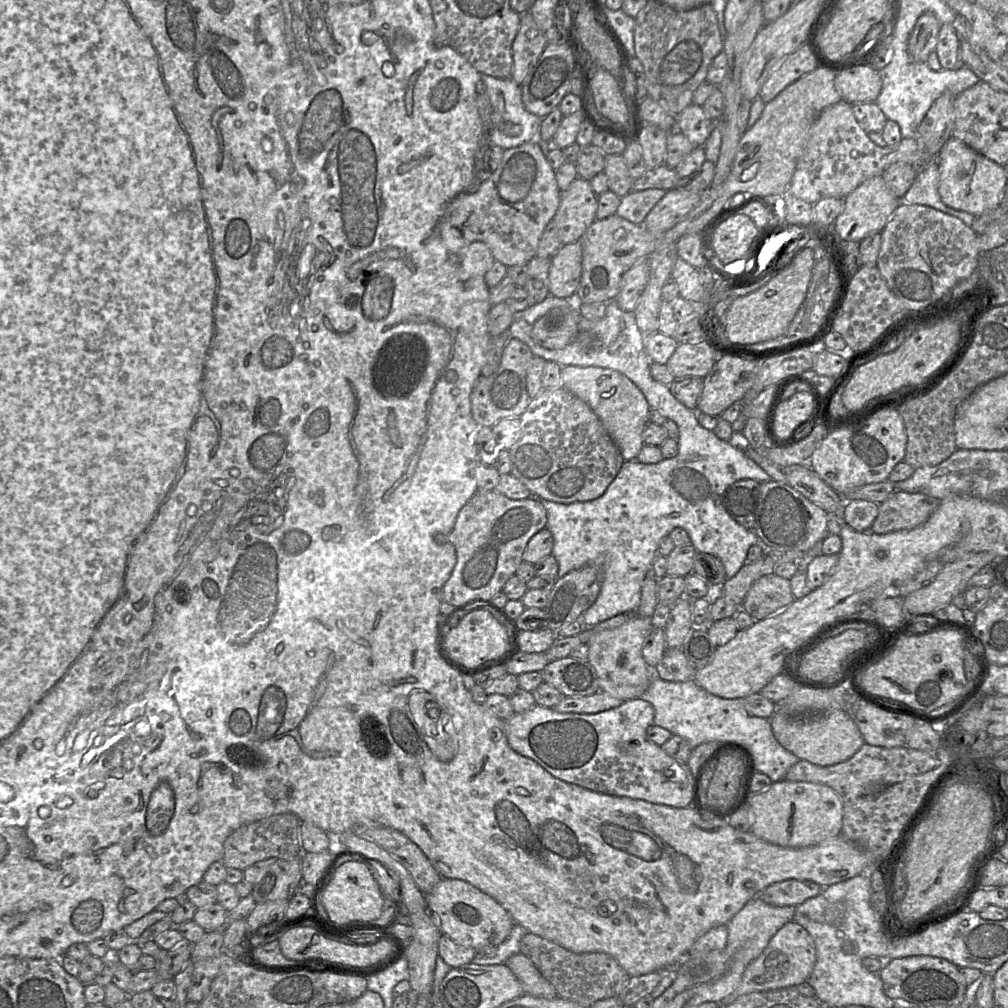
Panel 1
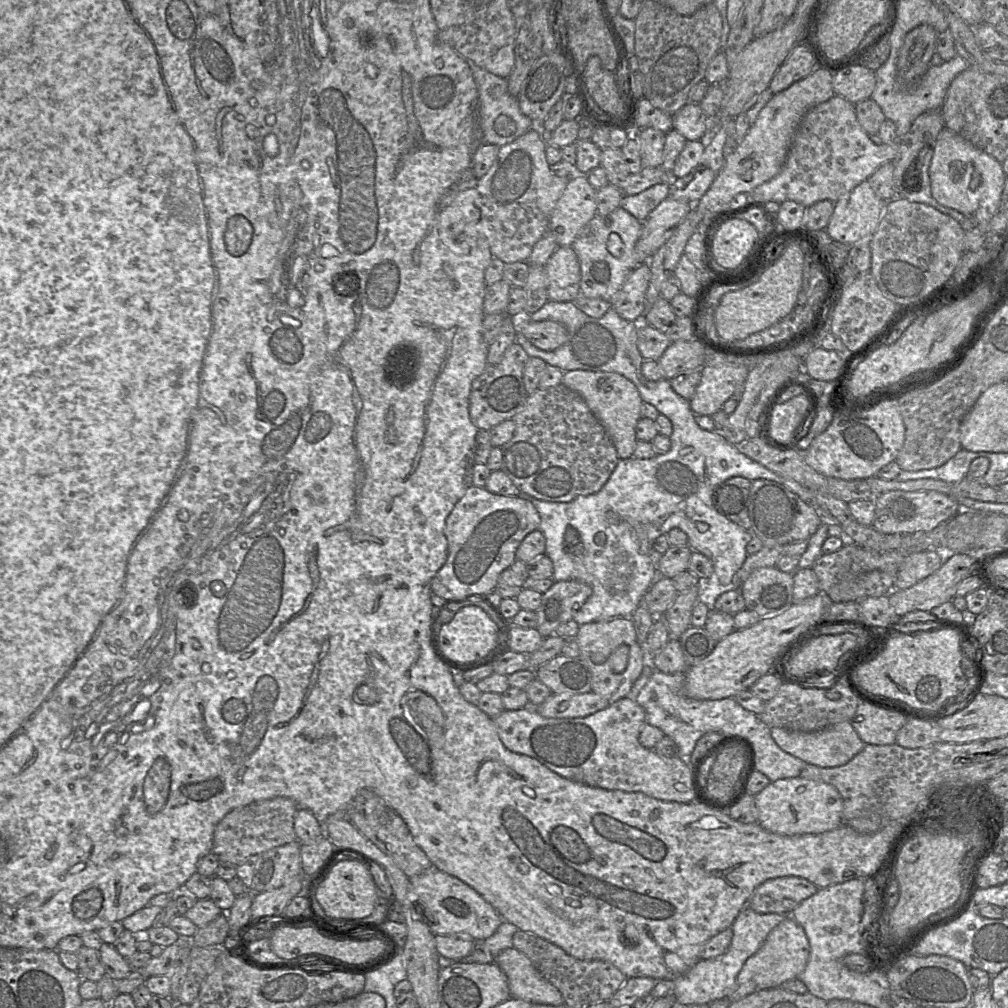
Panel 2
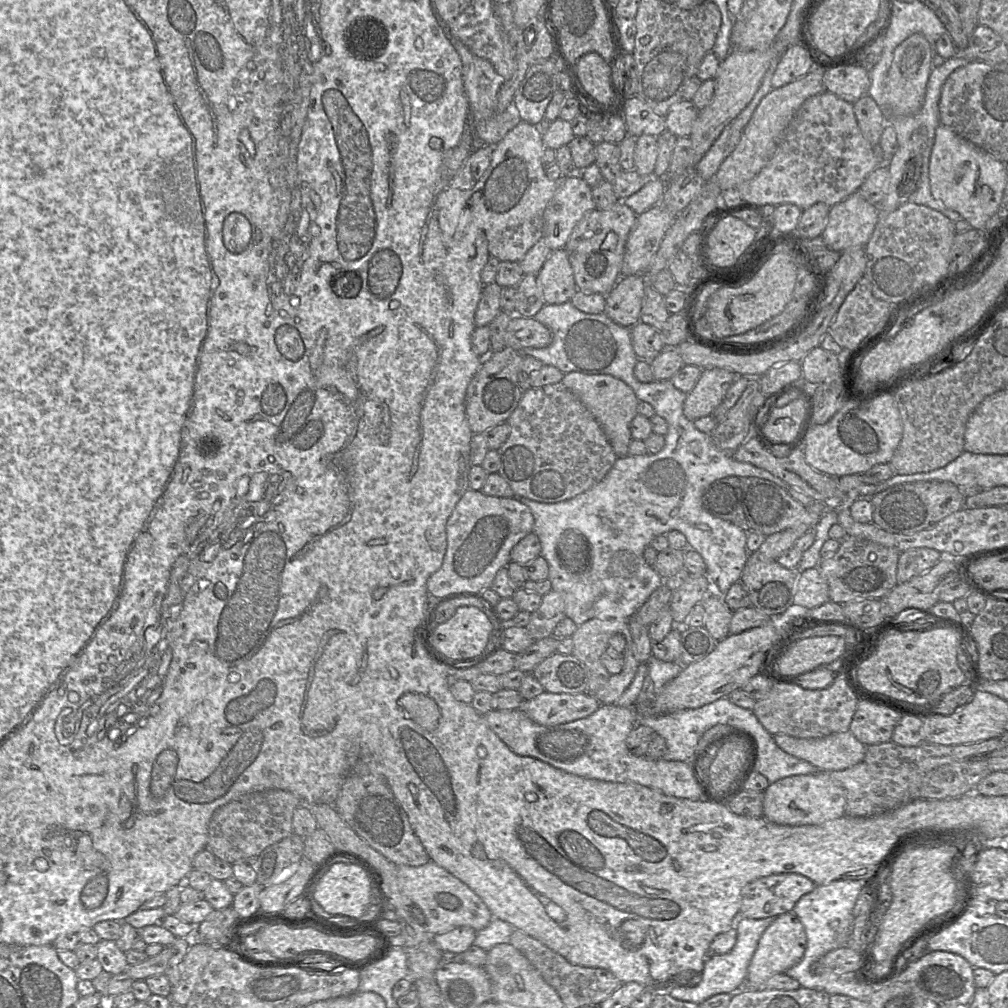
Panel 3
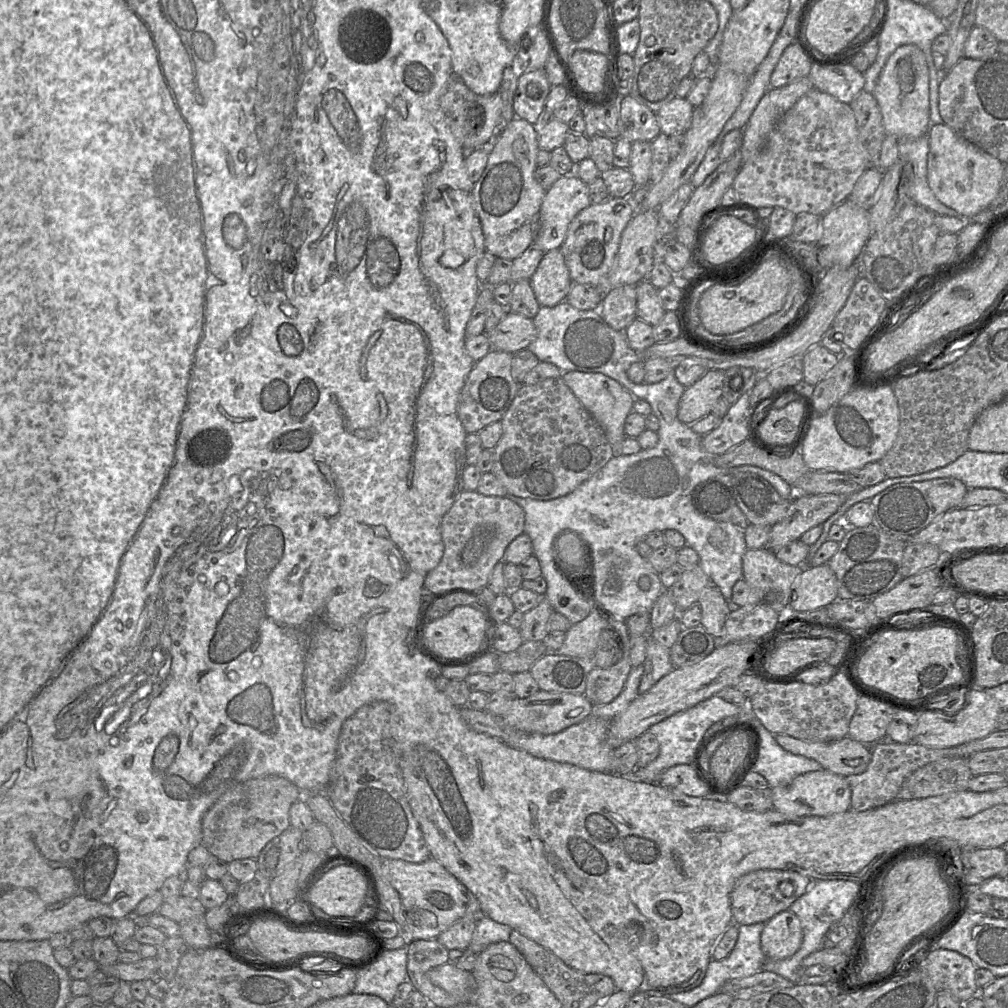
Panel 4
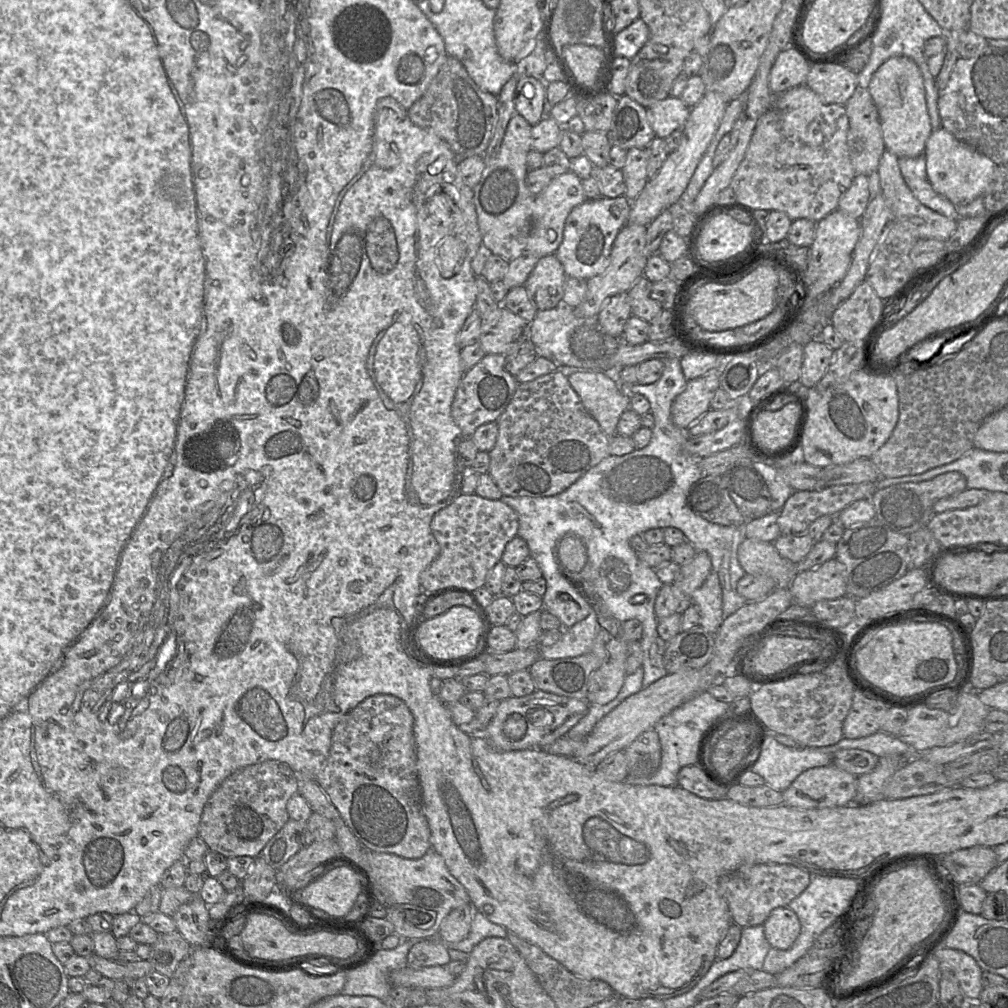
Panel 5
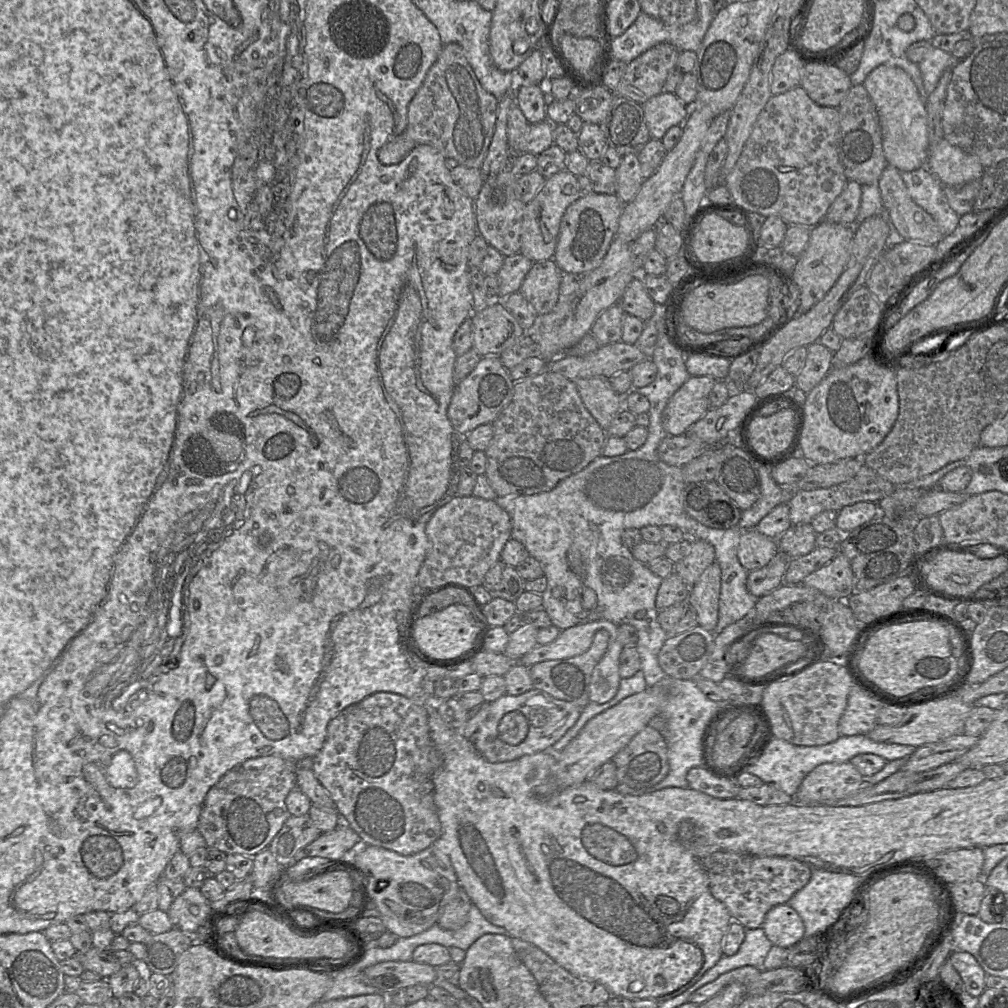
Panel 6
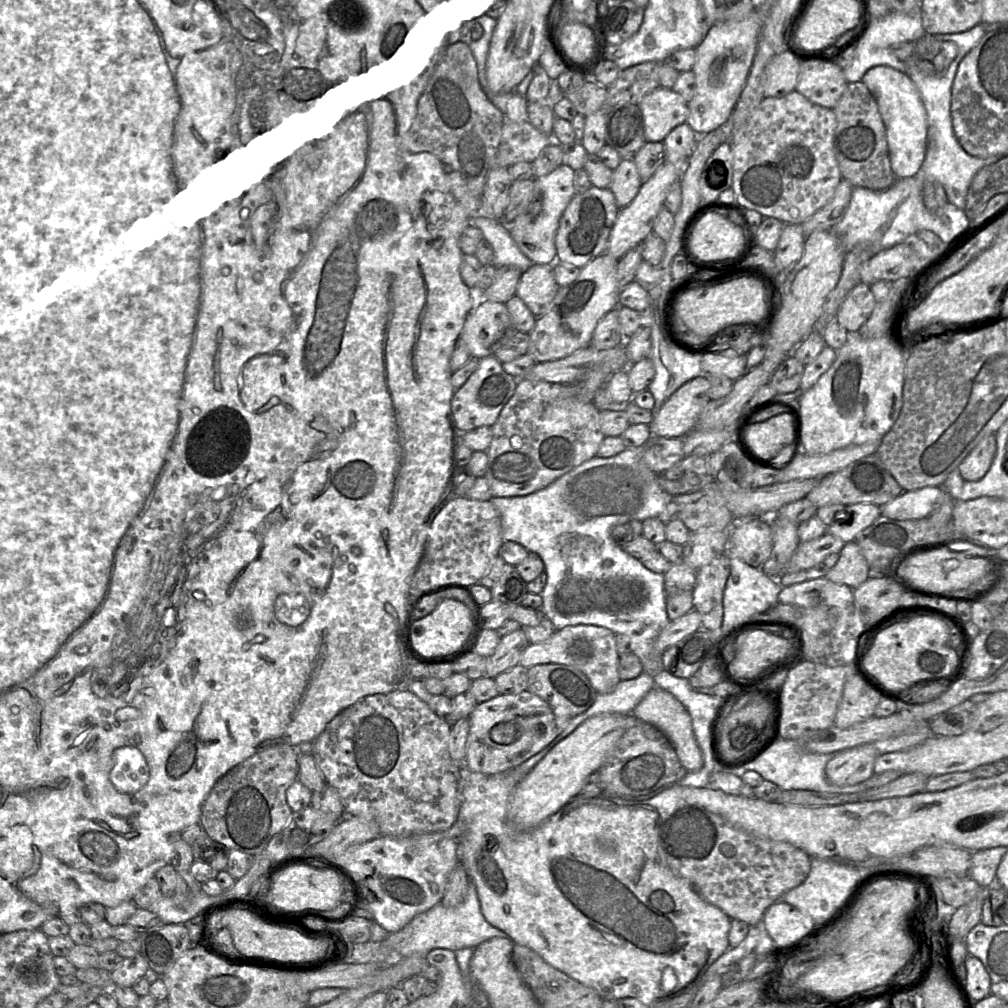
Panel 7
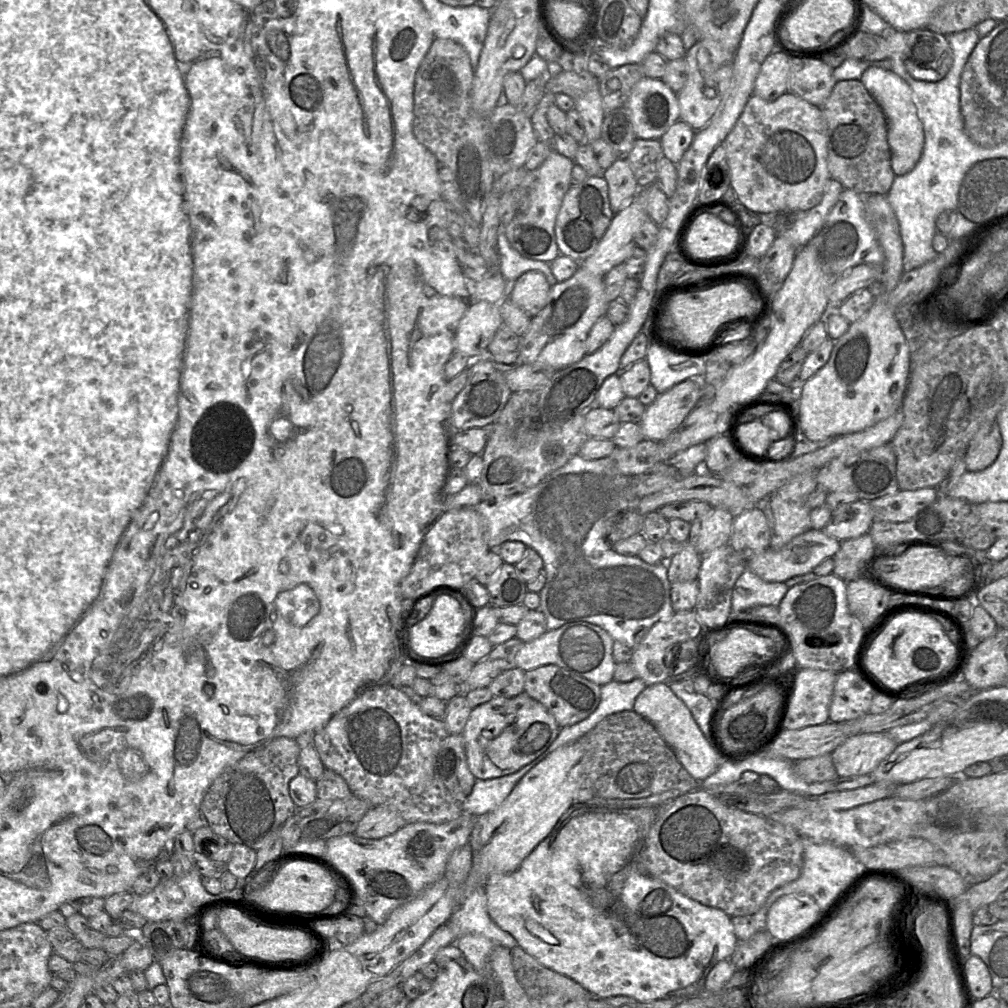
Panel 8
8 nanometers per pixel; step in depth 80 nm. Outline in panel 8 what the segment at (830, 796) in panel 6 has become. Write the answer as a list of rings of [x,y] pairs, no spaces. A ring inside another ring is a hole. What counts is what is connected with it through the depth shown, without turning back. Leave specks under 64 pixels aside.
[[[886,732],[860,733],[838,746],[831,757],[839,778],[867,775],[897,746]]]

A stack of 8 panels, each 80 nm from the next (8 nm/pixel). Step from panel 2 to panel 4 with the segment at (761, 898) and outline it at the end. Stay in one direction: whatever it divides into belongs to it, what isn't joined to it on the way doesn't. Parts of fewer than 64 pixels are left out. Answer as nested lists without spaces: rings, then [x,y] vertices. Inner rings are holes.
[[[756,870],[737,880],[730,894],[733,924],[749,925],[766,923],[790,906],[811,887],[814,881],[795,871]]]

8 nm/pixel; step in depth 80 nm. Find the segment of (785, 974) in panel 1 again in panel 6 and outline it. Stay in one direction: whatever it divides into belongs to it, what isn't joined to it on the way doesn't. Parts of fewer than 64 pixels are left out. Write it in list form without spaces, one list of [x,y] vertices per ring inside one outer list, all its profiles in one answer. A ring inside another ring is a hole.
[[[787,903],[771,908],[761,925],[766,937],[774,946],[790,948],[796,945],[805,932],[799,914]]]

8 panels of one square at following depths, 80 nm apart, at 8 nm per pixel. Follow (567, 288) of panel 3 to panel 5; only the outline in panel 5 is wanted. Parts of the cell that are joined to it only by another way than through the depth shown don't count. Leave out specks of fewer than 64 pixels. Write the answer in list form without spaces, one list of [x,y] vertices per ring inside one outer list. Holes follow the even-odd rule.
[[[555,254],[539,258],[525,284],[538,311],[550,310],[562,303],[567,275]]]

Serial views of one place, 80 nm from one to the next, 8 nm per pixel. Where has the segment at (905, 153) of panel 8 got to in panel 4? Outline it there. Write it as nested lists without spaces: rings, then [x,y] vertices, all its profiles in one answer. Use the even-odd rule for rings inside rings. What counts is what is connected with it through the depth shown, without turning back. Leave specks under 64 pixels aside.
[[[905,44],[898,47],[887,59],[879,75],[873,96],[878,102],[882,113],[886,134],[893,135],[898,140],[918,138],[927,134],[932,124],[930,122],[929,68],[924,52],[915,44]]]

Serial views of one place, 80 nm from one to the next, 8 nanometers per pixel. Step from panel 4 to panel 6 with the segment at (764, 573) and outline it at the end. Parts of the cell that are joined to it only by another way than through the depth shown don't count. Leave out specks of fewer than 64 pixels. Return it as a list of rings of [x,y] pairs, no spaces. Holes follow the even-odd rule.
[[[756,529],[742,531],[737,556],[747,571],[751,572],[764,567],[777,552],[777,539],[770,538]]]

